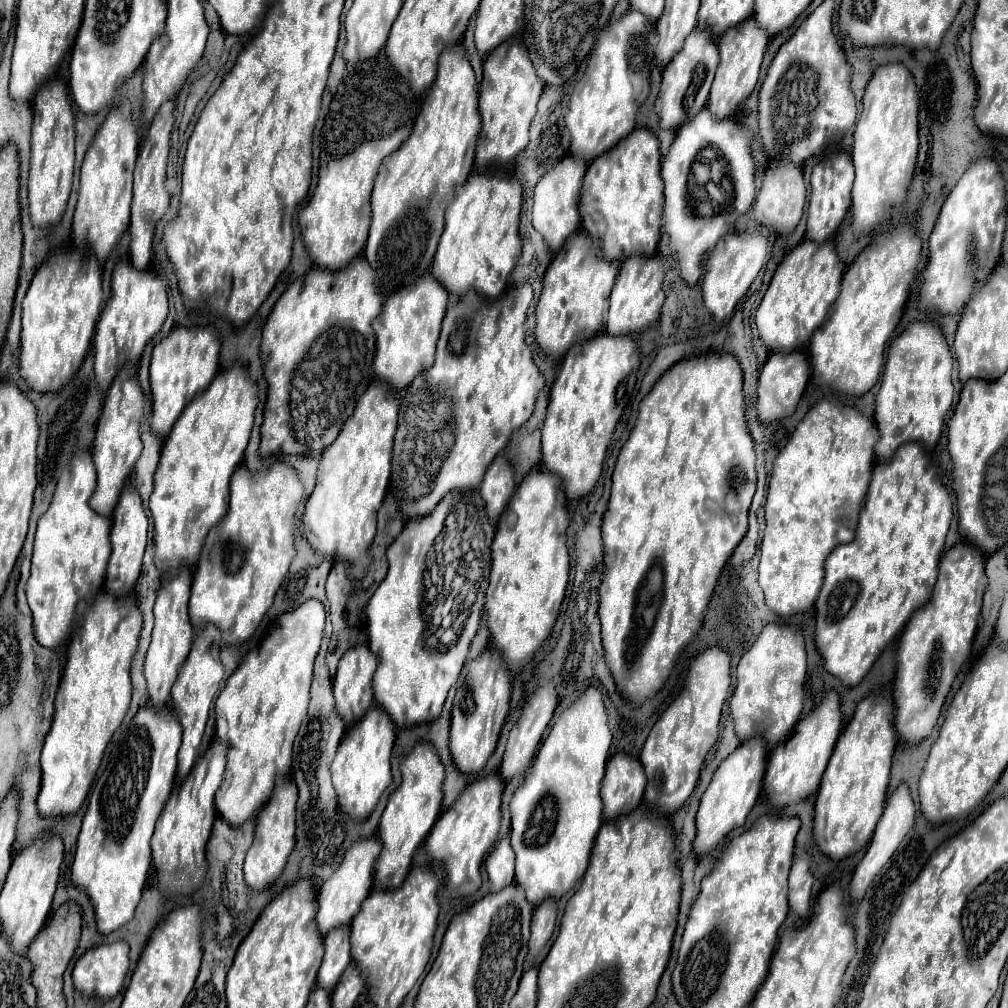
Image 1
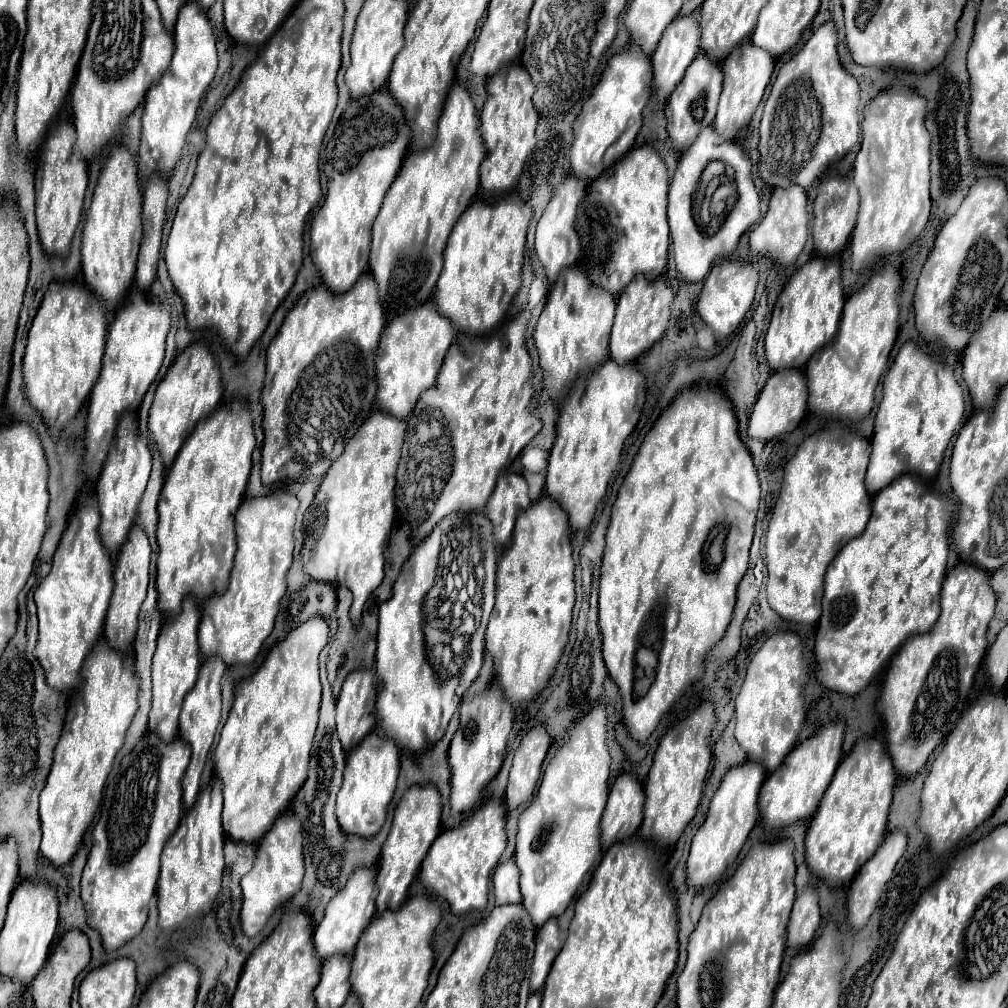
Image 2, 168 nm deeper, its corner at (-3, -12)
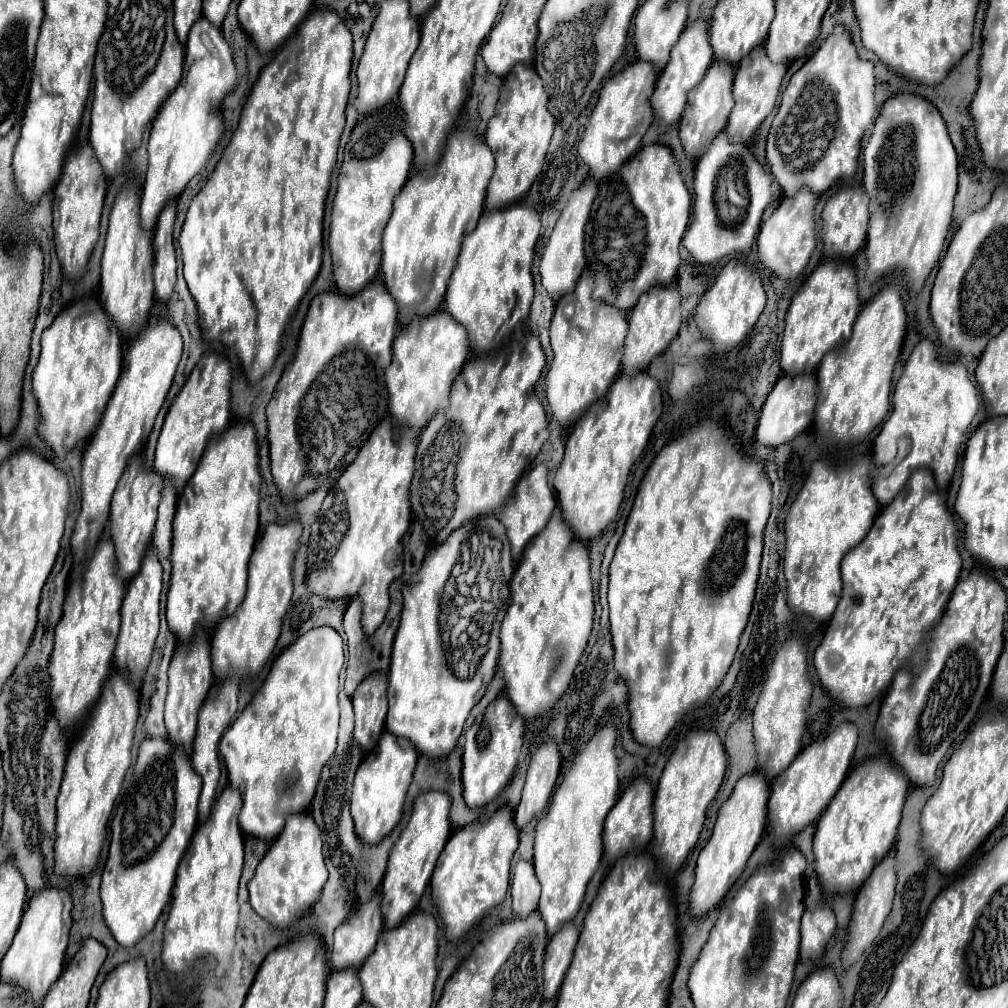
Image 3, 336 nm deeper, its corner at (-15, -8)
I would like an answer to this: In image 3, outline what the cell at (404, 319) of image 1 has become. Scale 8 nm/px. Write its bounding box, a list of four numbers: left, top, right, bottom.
[385,310,469,432]

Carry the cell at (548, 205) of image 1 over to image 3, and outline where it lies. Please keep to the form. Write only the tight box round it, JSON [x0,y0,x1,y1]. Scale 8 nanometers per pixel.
[539,180,597,300]

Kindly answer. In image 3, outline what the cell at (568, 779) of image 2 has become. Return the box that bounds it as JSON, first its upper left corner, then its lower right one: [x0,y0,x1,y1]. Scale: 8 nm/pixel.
[535,724,619,934]

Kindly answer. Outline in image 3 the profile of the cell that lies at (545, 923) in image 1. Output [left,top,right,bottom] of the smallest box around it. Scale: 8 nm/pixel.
[543,922,579,1000]

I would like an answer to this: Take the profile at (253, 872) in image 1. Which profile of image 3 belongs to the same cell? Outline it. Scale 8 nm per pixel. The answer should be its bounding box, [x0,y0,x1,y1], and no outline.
[249,814,329,930]

